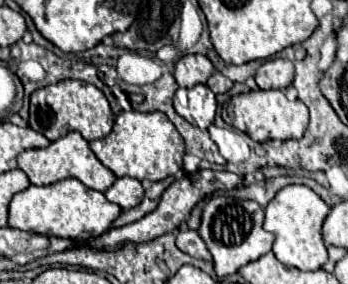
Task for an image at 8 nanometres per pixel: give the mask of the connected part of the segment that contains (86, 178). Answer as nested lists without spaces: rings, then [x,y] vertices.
[[[71,131],[67,133],[65,137],[53,141],[49,147],[45,149],[25,149],[19,157],[17,157],[17,163],[19,163],[19,169],[23,169],[29,177],[29,181],[33,185],[51,185],[59,179],[67,179],[67,177],[73,177],[77,181],[81,181],[83,185],[91,187],[91,189],[97,189],[97,191],[107,191],[113,181],[115,181],[115,175],[113,171],[109,171],[97,157],[95,153],[89,149],[89,143],[81,137],[81,133],[77,131]]]

